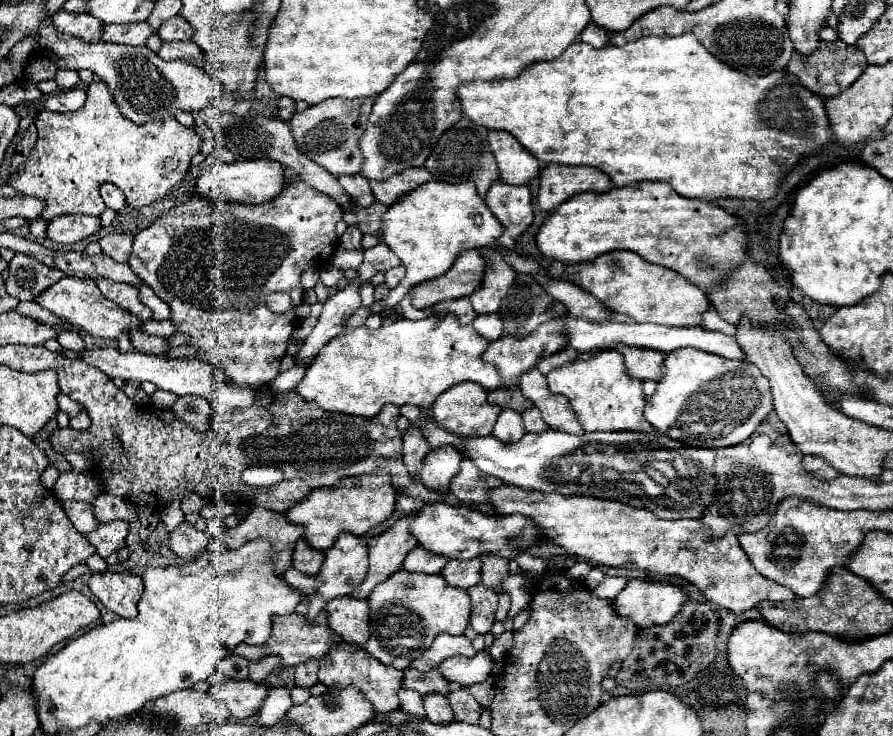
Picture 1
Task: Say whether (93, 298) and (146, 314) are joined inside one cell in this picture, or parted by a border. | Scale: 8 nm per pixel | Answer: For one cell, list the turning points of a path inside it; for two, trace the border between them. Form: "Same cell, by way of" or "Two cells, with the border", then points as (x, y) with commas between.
Two cells, with the border (97, 283), (100, 292), (108, 300), (113, 300), (118, 306), (127, 310), (130, 314), (134, 314), (143, 322)

